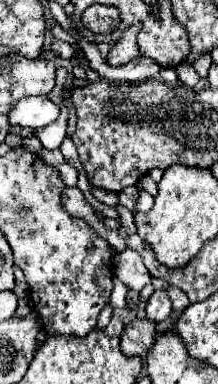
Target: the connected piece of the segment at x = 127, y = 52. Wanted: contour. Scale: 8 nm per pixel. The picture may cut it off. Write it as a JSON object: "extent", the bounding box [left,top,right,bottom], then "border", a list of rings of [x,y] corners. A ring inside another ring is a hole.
{"extent":[106,24,140,66],"border":[[[136,24],[134,28],[130,28],[128,32],[124,32],[122,40],[118,40],[118,42],[110,48],[110,52],[108,52],[108,56],[106,56],[106,64],[110,64],[110,66],[124,66],[124,64],[130,62],[132,58],[140,56],[138,46],[136,46],[136,32],[138,32],[138,24]]]}

